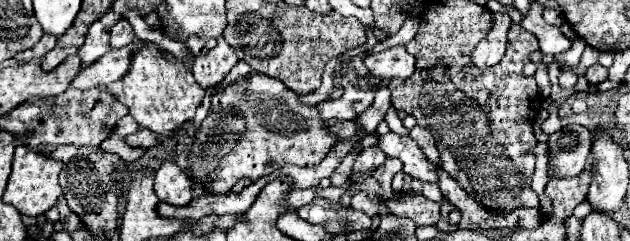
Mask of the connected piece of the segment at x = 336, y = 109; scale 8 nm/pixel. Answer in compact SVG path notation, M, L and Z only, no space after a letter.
M353 65L348 66L348 70L342 78L341 85L344 88L344 94L340 100L326 100L316 104L316 108L320 110L322 120L332 120L332 118L340 118L340 120L354 120L360 112L364 112L372 100L374 100L374 92L360 92L354 88L357 81L357 70Z

